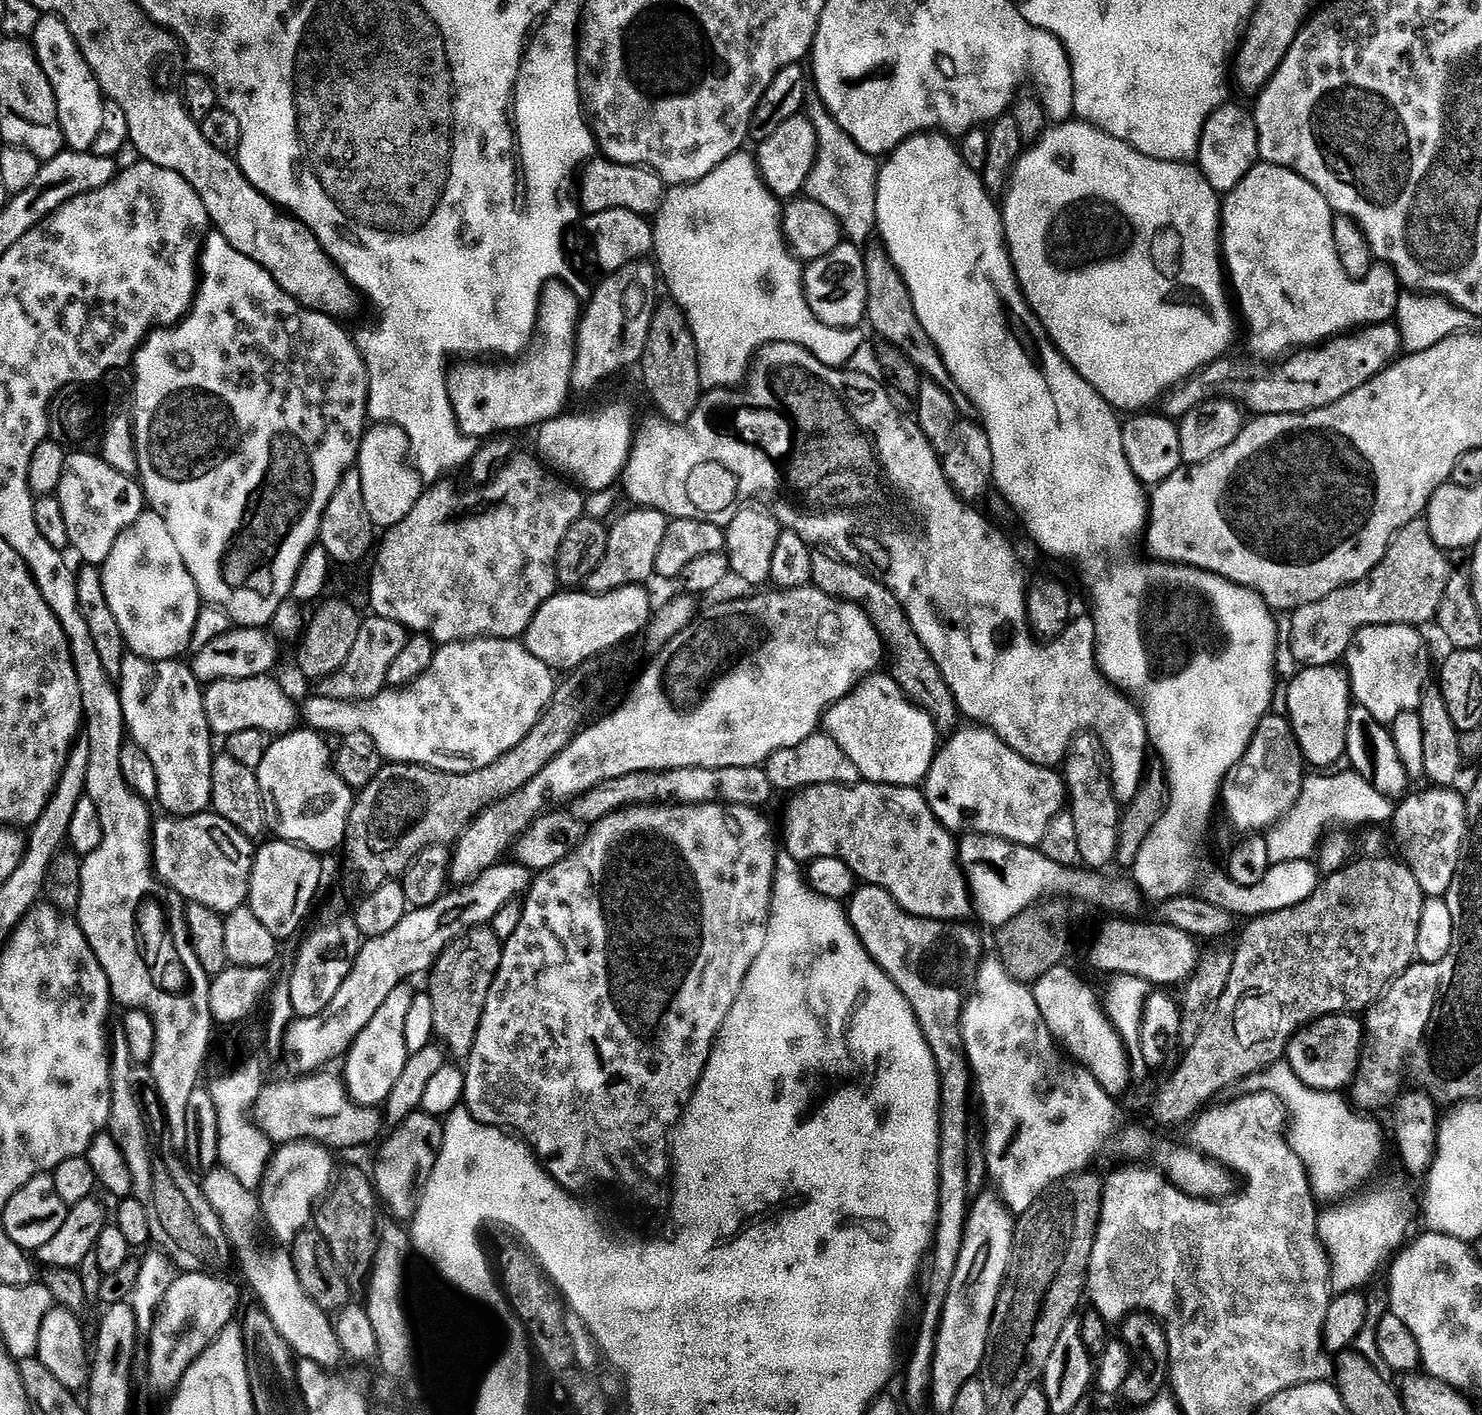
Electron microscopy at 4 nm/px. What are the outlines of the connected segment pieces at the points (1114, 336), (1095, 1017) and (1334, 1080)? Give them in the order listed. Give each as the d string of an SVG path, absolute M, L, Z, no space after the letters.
M1072 118L1067 122L1057 123L1056 128L1048 128L1040 136L1040 141L1033 148L1025 147L1020 153L1015 165L1011 171L1011 179L1007 184L1007 189L1002 196L1002 215L1004 217L1004 236L1008 240L1008 252L1012 256L1012 264L1016 267L1016 277L1020 283L1020 289L1024 291L1024 296L1028 300L1028 304L1032 307L1032 313L1042 322L1044 329L1048 331L1048 337L1054 341L1060 353L1070 362L1070 366L1074 366L1074 370L1078 370L1078 374L1082 374L1082 378L1086 378L1086 382L1090 382L1090 386L1094 386L1098 390L1098 394L1112 405L1113 409L1120 408L1136 408L1132 410L1140 410L1143 404L1150 404L1154 400L1159 401L1161 397L1173 389L1176 385L1181 384L1183 380L1189 376L1195 375L1208 367L1215 364L1217 360L1225 355L1228 343L1232 340L1232 324L1224 315L1227 314L1228 308L1224 305L1224 284L1226 288L1226 272L1222 267L1222 233L1220 230L1220 210L1222 200L1218 193L1210 186L1210 182L1206 182L1204 175L1200 173L1199 167L1193 166L1188 162L1177 162L1174 160L1155 160L1146 154L1142 154L1136 148L1132 148L1124 140L1114 138L1109 132L1104 132L1096 127L1095 124L1081 122L1079 119Z
M1064 964L1044 974L1031 989L1047 1029L1065 1053L1075 1063L1087 1068L1113 1098L1127 1093L1132 1084L1130 1056L1095 992Z
M1336 1014L1322 1015L1313 1028L1293 1031L1286 1049L1286 1063L1302 1078L1308 1088L1319 1092L1340 1092L1351 1085L1360 1071L1360 1057L1365 1047L1366 1028L1352 1014L1345 1015L1344 1028L1340 1028L1341 1017Z

